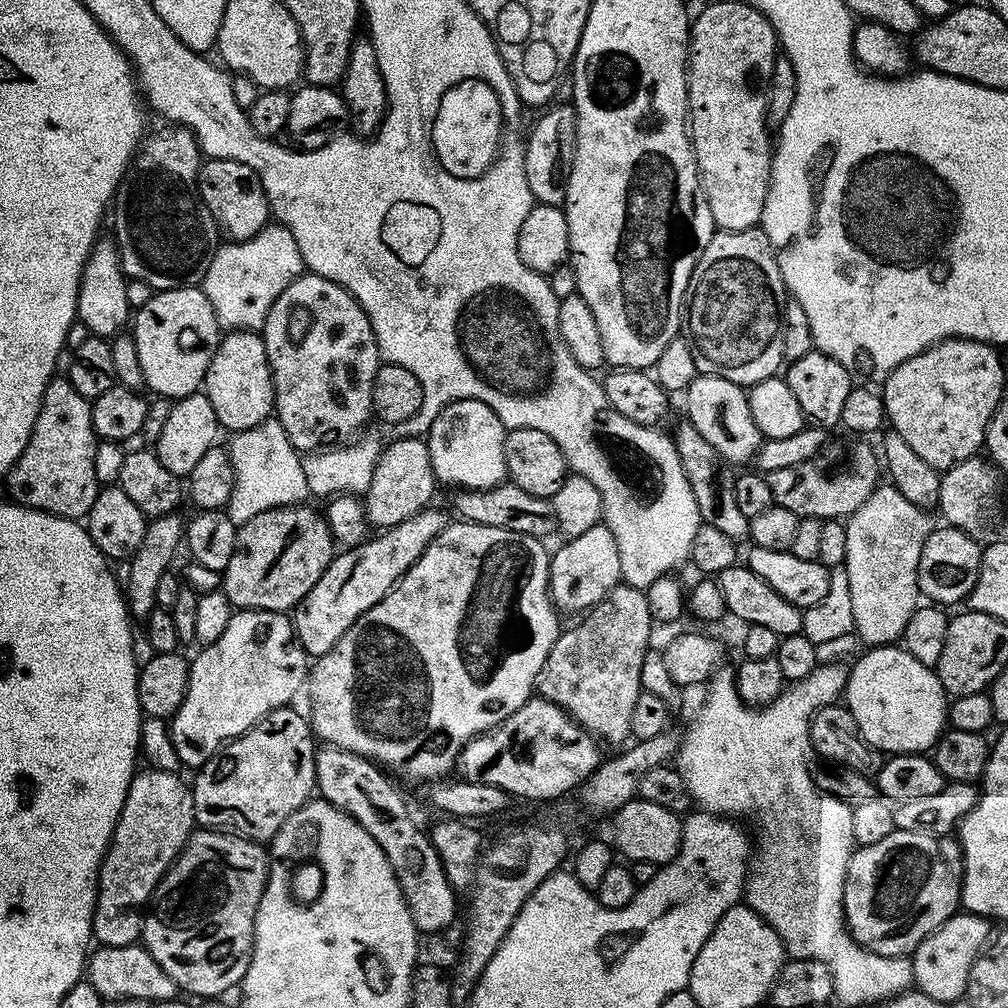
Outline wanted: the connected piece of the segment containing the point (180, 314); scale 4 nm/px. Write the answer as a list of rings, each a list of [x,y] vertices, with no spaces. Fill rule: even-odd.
[[[203,287],[166,288],[153,291],[149,301],[135,309],[130,334],[138,350],[138,362],[142,362],[145,385],[149,389],[152,387],[157,397],[179,398],[201,391],[207,368],[221,341],[222,325],[216,321],[216,312],[210,306]]]

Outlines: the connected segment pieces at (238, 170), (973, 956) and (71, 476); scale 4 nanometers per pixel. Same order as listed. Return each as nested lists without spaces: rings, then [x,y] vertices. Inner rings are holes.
[[[209,159],[203,161],[200,165],[200,172],[197,176],[197,192],[200,195],[200,200],[203,202],[207,211],[211,214],[217,227],[221,233],[228,234],[231,241],[248,240],[250,237],[256,235],[263,227],[267,225],[270,209],[268,206],[268,199],[265,196],[265,191],[262,190],[261,180],[258,178],[256,172],[250,167],[234,162],[230,159]],[[202,172],[212,172],[212,180],[208,180],[208,176],[204,176]]]
[[[960,910],[941,928],[929,934],[910,956],[915,987],[946,1006],[951,1005],[951,1000],[956,1000],[959,996],[961,999],[968,990],[970,970],[989,943],[988,924],[985,917]]]
[[[53,378],[46,386],[26,450],[8,471],[7,495],[24,508],[36,508],[39,512],[49,512],[67,520],[83,521],[102,487],[94,474],[97,443],[90,400],[83,397],[67,378]]]

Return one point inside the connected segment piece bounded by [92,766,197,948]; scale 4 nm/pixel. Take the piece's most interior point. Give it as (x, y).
(157, 818)

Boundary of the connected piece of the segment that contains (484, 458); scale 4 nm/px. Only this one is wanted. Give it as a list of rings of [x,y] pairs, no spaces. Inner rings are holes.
[[[455,400],[444,405],[426,433],[432,473],[444,484],[460,484],[464,490],[483,490],[505,483],[508,475],[504,457],[504,424],[481,400]]]

